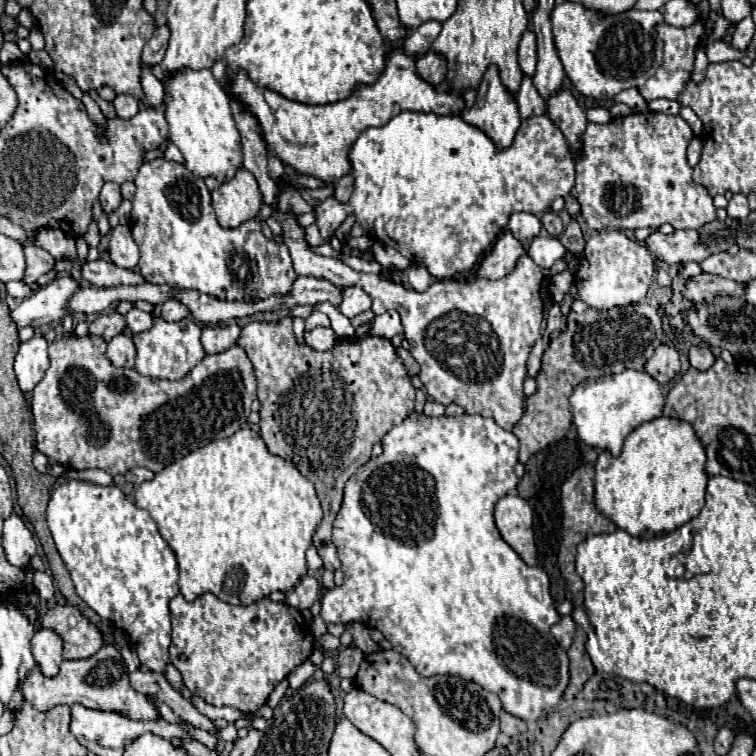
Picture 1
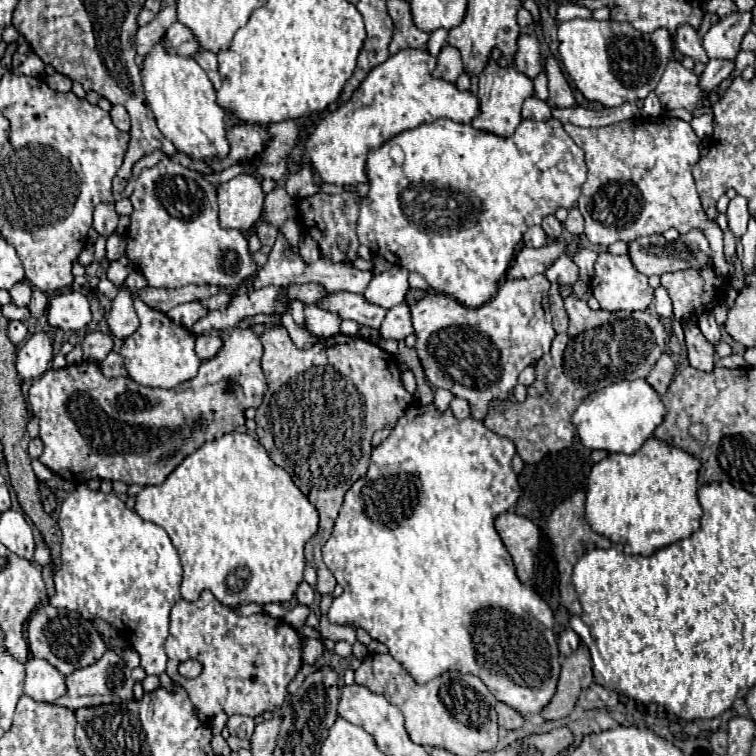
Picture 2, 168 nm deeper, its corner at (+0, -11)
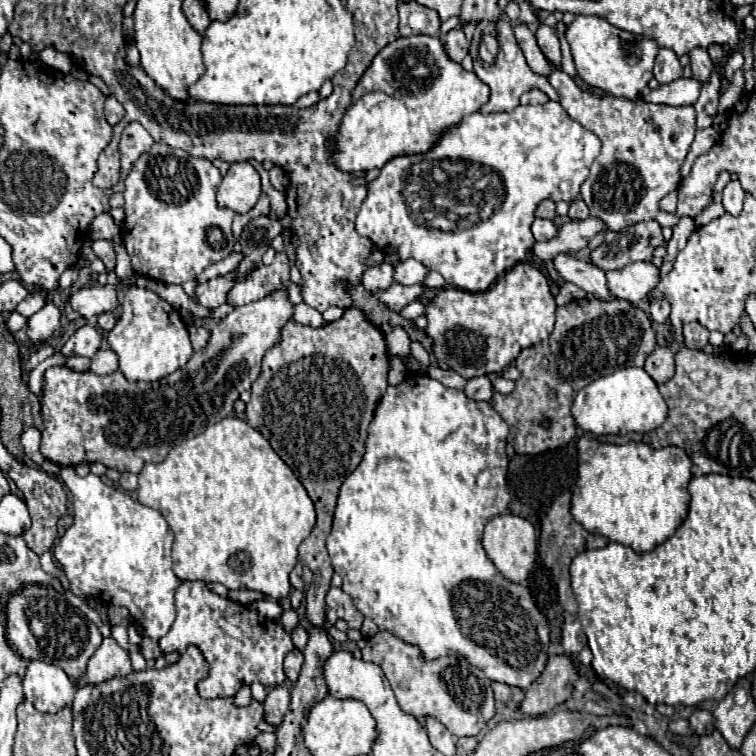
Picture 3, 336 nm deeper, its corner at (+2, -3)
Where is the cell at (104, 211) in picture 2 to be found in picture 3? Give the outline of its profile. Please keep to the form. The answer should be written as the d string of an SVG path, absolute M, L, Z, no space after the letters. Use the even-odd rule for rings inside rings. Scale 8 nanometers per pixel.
M101 213L93 219L93 223L89 225L89 237L95 239L113 239L115 235L119 235L119 227L113 223L113 217L109 213Z

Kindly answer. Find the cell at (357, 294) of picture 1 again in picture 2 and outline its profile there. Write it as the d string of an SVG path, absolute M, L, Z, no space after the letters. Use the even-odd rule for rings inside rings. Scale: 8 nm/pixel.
M393 267L381 275L375 275L365 291L365 299L385 309L391 309L403 303L409 291L407 277L409 277L409 271L405 267Z

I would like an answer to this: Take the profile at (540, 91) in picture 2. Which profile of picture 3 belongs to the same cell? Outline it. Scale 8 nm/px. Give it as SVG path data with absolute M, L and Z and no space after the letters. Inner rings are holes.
M551 71L547 75L549 83L561 95L561 105L567 115L581 123L587 131L595 133L601 139L601 153L591 165L591 173L587 181L581 185L581 197L589 207L589 217L601 219L607 231L621 231L623 227L631 227L641 221L657 221L661 227L675 227L679 223L677 213L667 213L659 209L659 203L671 191L677 191L681 179L681 165L691 149L697 123L693 107L669 107L669 105L653 105L633 99L617 99L611 95L595 97L587 91L581 91L573 79L565 71Z

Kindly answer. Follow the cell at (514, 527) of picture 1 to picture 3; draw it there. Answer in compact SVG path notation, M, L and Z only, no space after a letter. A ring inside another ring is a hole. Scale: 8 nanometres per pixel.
M503 513L495 515L487 525L485 525L485 535L483 535L483 545L489 555L489 559L495 563L499 573L513 581L513 583L523 583L537 562L537 532L531 521L513 515L513 513Z

